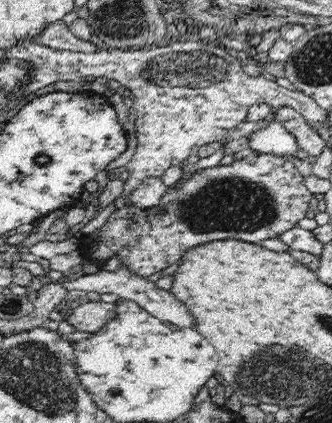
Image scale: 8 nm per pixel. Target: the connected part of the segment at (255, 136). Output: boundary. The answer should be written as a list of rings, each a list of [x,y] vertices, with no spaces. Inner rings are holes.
[[[273,117],[268,121],[264,128],[255,130],[248,136],[250,150],[252,148],[257,154],[273,154],[286,159],[295,156],[299,150],[299,144],[290,129],[286,129]]]

